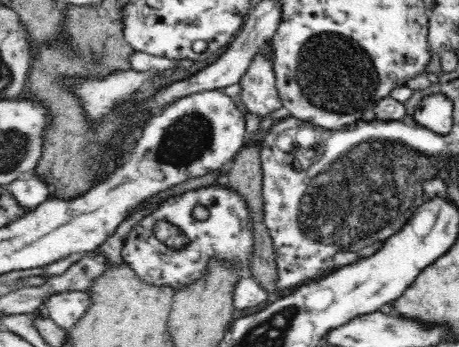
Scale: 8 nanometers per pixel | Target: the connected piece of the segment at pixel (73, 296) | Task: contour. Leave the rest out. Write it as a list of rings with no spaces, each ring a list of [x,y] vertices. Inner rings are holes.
[[[68,291],[50,295],[42,304],[42,308],[58,327],[69,331],[82,319],[90,305],[92,305],[90,292]]]

